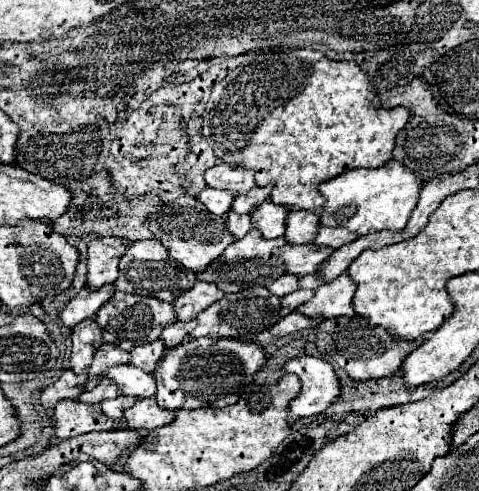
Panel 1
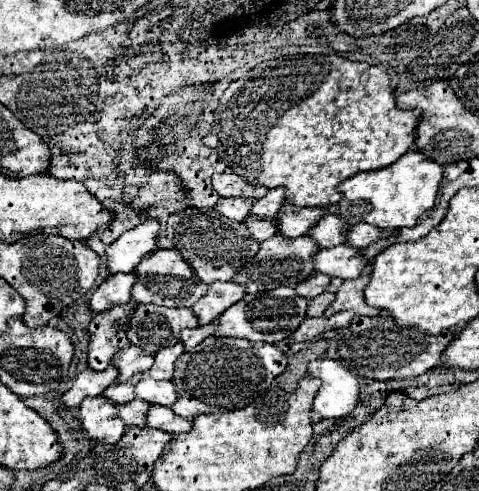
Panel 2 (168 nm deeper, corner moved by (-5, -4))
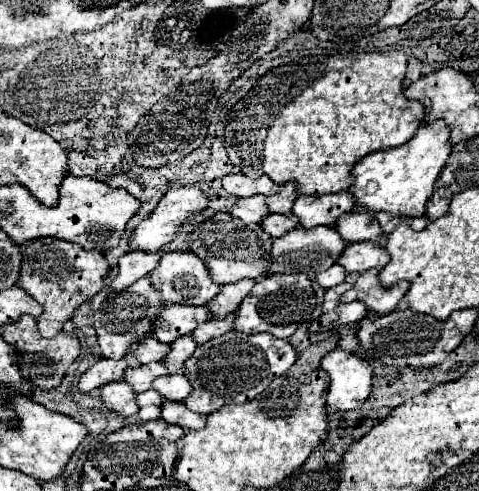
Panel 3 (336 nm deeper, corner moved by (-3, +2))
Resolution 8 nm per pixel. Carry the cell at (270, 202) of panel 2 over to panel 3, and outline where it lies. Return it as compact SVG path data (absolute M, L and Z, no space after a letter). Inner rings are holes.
M287 181L279 187L277 193L265 197L265 205L271 213L291 213L291 207L293 207L293 201L297 199L297 189L295 189L295 183L293 181Z

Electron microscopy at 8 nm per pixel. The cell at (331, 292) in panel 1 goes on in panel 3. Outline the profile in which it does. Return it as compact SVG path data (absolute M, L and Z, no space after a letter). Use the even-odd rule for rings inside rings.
M369 269L365 273L361 273L359 279L353 283L353 287L349 291L345 291L339 301L341 303L361 301L375 315L385 315L389 311L395 311L395 307L403 299L405 289L409 287L409 283L407 281L401 281L395 287L385 289L385 287L379 285L377 273L379 273L379 269Z

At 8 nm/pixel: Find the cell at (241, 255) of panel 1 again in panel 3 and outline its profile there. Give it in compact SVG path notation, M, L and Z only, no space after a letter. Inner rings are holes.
M295 227L287 233L283 233L281 237L273 239L273 247L271 247L271 263L269 263L269 273L305 273L309 277L317 275L319 271L329 269L331 265L337 263L337 257L341 255L341 249L345 247L345 241L341 241L339 233L333 227L313 227L313 229L305 229L305 227Z

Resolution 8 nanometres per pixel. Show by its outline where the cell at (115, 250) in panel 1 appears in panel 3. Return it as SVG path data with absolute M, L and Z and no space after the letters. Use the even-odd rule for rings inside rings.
M189 185L189 187L175 187L175 189L169 189L161 201L157 203L157 207L153 209L153 213L149 217L145 217L135 229L133 229L133 235L129 239L129 247L133 251L145 251L145 253L157 253L163 245L167 245L169 241L173 241L175 233L177 233L177 227L185 221L187 215L193 215L201 209L207 207L207 197L201 193L199 185Z

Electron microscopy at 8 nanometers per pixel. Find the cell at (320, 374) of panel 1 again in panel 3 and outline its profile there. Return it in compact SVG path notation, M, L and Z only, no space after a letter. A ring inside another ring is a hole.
M333 349L321 359L319 367L331 379L327 389L329 411L359 409L369 397L373 369L361 357L341 349Z

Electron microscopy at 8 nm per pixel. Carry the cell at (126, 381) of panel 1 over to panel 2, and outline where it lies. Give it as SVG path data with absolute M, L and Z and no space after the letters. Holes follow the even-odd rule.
M143 377L137 387L135 387L135 393L139 399L155 405L165 405L165 407L171 407L177 399L177 391L175 391L175 385L171 381L155 381L151 377Z

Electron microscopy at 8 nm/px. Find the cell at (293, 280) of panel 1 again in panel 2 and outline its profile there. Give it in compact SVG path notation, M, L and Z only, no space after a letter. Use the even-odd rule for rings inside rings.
M315 273L311 275L307 281L301 281L295 291L297 295L305 297L305 299L313 299L317 295L321 295L323 291L327 291L327 285L331 283L331 275L323 275L323 273Z

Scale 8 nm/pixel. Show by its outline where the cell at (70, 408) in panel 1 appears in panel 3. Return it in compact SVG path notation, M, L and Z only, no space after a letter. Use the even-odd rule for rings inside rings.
M117 381L117 383L99 387L99 397L105 403L105 407L125 419L137 413L137 403L133 401L133 395L135 395L133 389L125 381Z

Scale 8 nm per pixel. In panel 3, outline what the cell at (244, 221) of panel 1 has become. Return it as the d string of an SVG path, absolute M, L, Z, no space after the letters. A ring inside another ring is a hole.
M271 213L271 215L265 217L263 223L261 223L263 231L269 233L271 237L281 237L281 233L285 233L285 231L297 227L297 225L299 225L299 221L297 221L297 217L293 217L291 213L289 213L289 215L277 215L277 213Z

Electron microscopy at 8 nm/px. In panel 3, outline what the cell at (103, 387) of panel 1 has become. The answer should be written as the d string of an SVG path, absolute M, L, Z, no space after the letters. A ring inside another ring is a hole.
M163 361L139 365L139 367L127 367L123 381L129 383L135 393L143 393L143 391L151 389L151 381L159 375L167 375L167 369L163 367Z

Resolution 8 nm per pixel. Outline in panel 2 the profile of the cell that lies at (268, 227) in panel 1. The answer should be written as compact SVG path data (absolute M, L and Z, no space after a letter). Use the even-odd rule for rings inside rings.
M283 203L281 211L277 213L277 225L279 225L279 233L287 235L287 237L301 237L305 235L323 215L325 215L325 207L295 207L291 203Z

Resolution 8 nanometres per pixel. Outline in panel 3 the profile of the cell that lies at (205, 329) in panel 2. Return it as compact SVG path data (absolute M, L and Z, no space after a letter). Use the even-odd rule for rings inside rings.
M227 315L225 319L209 319L209 321L201 323L191 333L191 337L193 337L195 343L205 343L205 341L209 341L213 337L219 337L219 335L231 331L231 329L233 329L233 315Z

